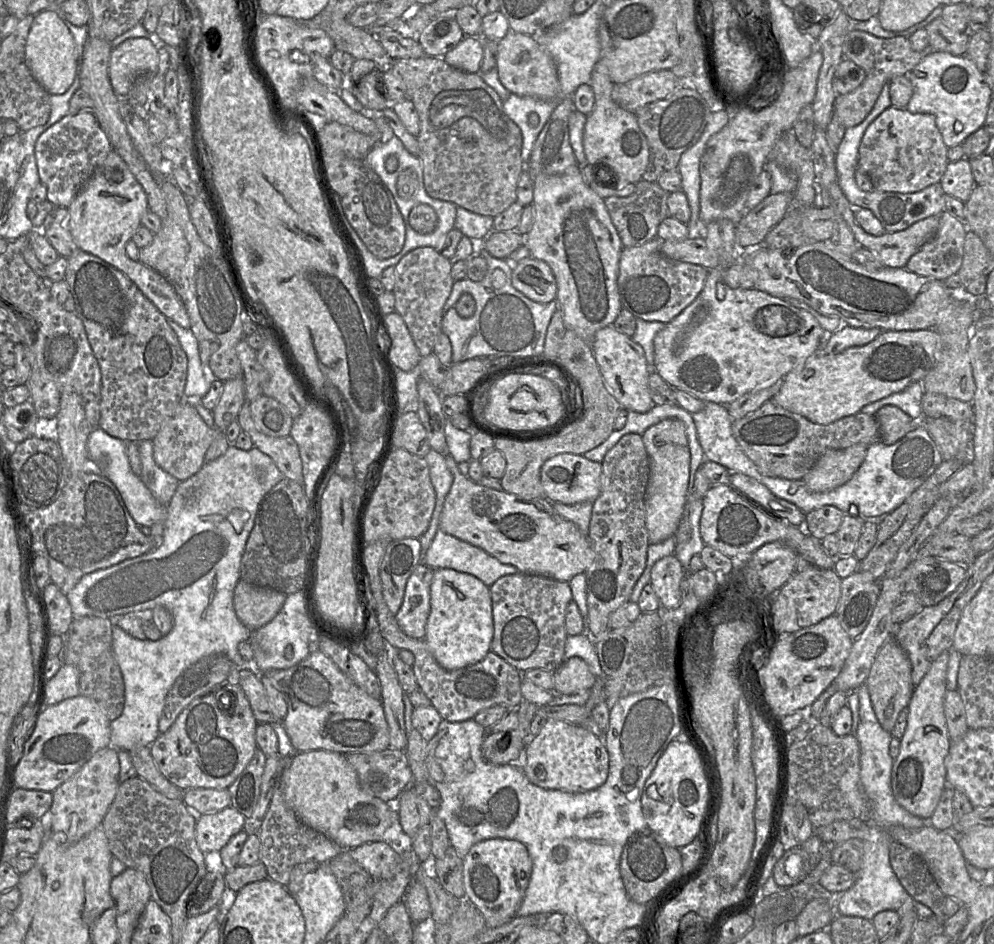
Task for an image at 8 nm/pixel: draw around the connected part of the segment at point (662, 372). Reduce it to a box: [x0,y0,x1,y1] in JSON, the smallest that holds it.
[653,218,827,405]

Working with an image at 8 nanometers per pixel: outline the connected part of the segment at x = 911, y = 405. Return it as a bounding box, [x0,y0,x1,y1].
[860,381,924,422]

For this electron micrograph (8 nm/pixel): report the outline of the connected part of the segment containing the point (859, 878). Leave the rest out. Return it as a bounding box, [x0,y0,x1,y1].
[834,684,928,921]

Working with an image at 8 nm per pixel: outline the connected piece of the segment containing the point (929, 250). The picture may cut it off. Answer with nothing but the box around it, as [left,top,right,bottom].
[905,211,971,281]

